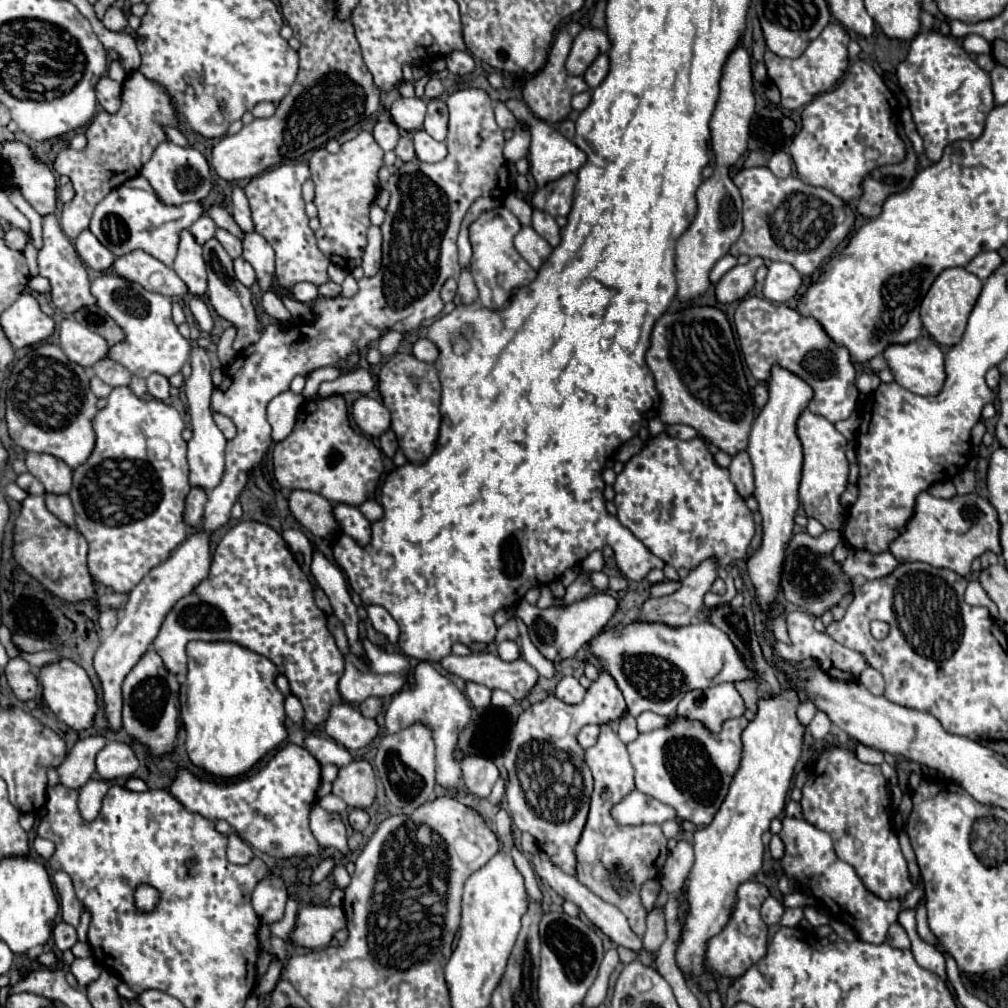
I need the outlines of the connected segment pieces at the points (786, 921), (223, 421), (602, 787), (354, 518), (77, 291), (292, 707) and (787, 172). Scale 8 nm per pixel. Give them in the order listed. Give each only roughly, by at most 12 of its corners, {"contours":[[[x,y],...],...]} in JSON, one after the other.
{"contours":[[[785,908],[781,926],[796,927],[803,918],[801,908]],[[213,414],[215,424],[227,440],[233,440],[237,428],[235,424],[223,416]],[[611,726],[585,750],[595,778],[577,880],[643,936],[641,888],[669,854],[659,824],[611,816],[635,790]],[[333,506],[341,530],[361,546],[371,540],[369,520],[357,506]],[[53,214],[43,216],[39,274],[73,314],[97,300],[87,268]],[[293,694],[285,698],[285,714],[303,722],[303,706]],[[785,152],[773,154],[769,170],[777,178],[791,176],[791,158]]]}

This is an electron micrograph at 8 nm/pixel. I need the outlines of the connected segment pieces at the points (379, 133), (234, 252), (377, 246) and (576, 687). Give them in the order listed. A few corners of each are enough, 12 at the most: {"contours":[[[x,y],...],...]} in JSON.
{"contours":[[[379,120],[373,138],[383,150],[393,150],[399,130],[391,120]],[[217,228],[215,238],[231,258],[241,256],[241,240]],[[381,230],[367,232],[361,266],[365,276],[375,276],[381,266]],[[563,676],[555,696],[565,704],[579,704],[585,688],[573,676]]]}

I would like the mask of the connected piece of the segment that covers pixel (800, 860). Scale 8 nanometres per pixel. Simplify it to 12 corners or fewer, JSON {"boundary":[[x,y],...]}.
{"boundary":[[783,818],[783,872],[861,940],[883,944],[899,900],[871,894],[827,832]]}

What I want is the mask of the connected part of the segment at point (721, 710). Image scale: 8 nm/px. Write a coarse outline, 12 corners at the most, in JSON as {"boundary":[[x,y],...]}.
{"boundary":[[733,684],[691,690],[677,714],[709,730],[743,716]]}

